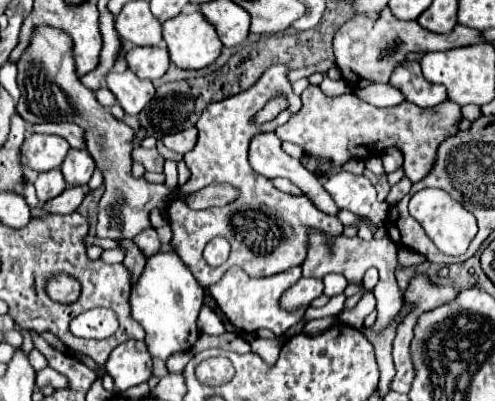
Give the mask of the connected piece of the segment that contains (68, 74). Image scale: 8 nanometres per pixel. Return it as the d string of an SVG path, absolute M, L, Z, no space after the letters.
M38 29L34 33L30 45L22 53L18 65L18 87L20 101L18 113L24 117L26 125L46 123L46 121L72 121L86 133L86 151L94 159L96 167L104 175L104 195L98 201L98 225L96 235L108 239L132 239L140 231L148 227L148 215L156 207L164 207L164 203L180 197L192 209L210 209L222 207L230 201L238 199L238 189L232 185L208 185L190 195L180 195L178 189L170 189L166 185L148 183L144 177L134 177L130 171L130 155L132 155L132 139L134 131L112 117L98 101L94 91L86 89L80 83L80 77L74 73L74 55L70 53L70 37L58 29Z

